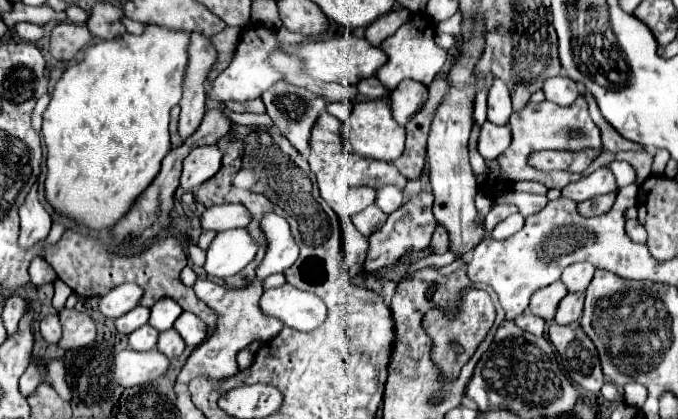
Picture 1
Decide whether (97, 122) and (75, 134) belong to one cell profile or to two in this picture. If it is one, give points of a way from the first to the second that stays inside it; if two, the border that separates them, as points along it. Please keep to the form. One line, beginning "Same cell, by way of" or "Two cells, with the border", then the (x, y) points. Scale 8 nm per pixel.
Same cell, by way of (78, 115)

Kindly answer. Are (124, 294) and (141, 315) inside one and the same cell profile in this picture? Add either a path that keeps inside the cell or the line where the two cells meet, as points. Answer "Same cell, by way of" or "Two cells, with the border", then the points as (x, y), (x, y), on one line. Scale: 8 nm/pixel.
Two cells, with the border (114, 320), (117, 317), (121, 317), (121, 315), (125, 315), (125, 313), (128, 313), (140, 304)

